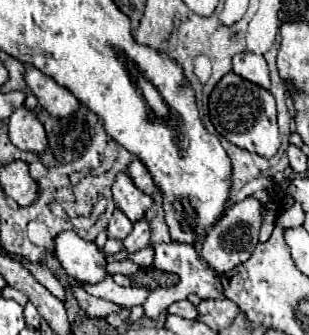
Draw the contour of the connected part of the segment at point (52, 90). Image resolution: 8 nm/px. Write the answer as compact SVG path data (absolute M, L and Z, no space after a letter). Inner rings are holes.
M27 66L25 68L25 74L23 74L25 82L27 82L27 88L39 98L39 104L51 114L51 116L69 116L71 112L77 110L79 106L79 100L63 86L59 86L53 78L45 76L43 72L39 72L37 68L33 66Z

